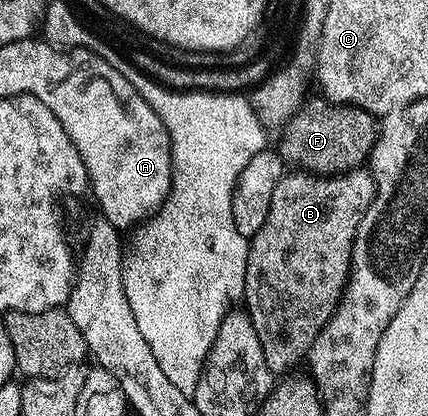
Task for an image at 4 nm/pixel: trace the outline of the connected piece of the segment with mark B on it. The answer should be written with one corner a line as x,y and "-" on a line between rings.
366,167
329,175
286,171
280,183
276,183
272,203
268,203
268,219
264,219
264,227
249,238
248,267
241,296
241,300
246,301
244,311
250,316
252,327
256,327
260,347
264,347
264,359
276,375
289,374
293,365
307,360
312,343
316,343
328,319
338,310
346,280
350,277
354,236
375,191
374,177

